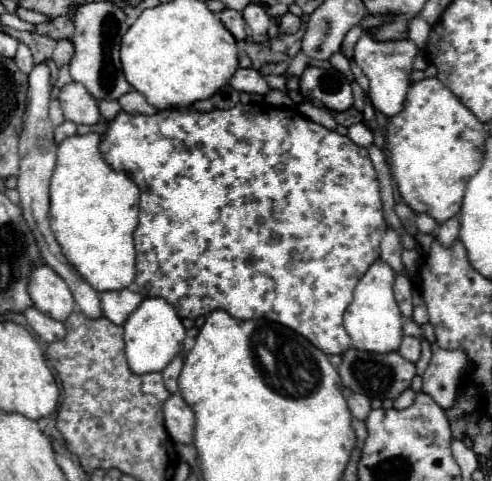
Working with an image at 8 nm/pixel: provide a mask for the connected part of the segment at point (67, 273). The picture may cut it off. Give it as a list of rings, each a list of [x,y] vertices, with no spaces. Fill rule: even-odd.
[[[36,64],[32,72],[28,74],[28,92],[26,92],[26,112],[22,116],[22,132],[20,132],[20,176],[18,176],[18,192],[20,192],[20,204],[26,222],[30,224],[38,246],[42,260],[58,274],[62,280],[72,290],[72,296],[80,308],[82,314],[88,318],[100,318],[102,308],[100,308],[100,298],[98,292],[74,270],[74,266],[64,258],[52,230],[50,230],[50,220],[48,220],[48,210],[50,210],[50,198],[48,198],[48,186],[50,186],[50,176],[56,166],[56,142],[54,142],[54,124],[48,118],[48,102],[50,102],[50,68],[48,64]]]

